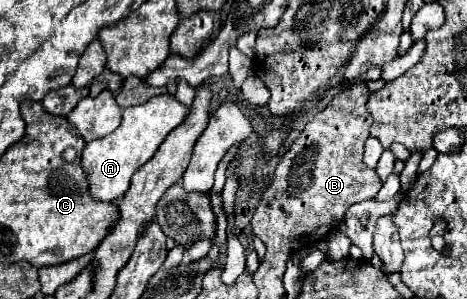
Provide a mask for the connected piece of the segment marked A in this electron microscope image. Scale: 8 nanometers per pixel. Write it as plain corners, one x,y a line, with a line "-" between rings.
169,93
151,97
143,105
127,107
123,111
121,125
113,133
105,135
101,139
89,141
83,149
81,163
83,163
83,169
87,171
91,197
99,199
99,201
115,201
115,199
123,197
123,193
129,189
131,175
153,157
153,153
163,143
167,133
173,131
179,123
183,123
187,113
189,113
189,107
181,105

